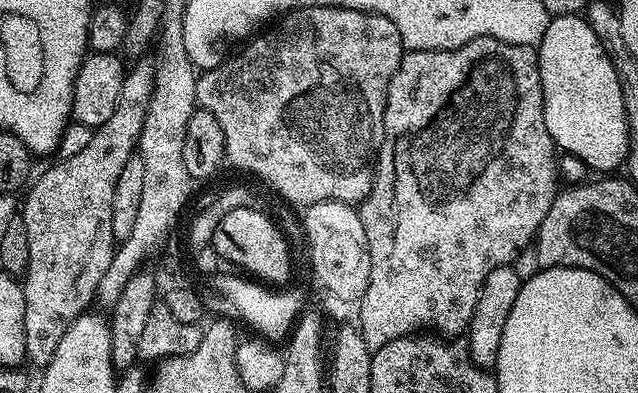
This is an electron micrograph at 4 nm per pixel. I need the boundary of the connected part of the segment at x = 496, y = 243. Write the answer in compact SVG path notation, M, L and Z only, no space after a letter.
M484 36L446 52L406 51L395 74L389 79L383 114L383 138L381 147L377 150L373 185L368 196L359 204L363 230L367 230L367 250L371 254L371 278L359 301L361 337L363 342L367 342L369 349L382 348L387 346L387 342L418 330L438 330L451 338L464 333L475 314L475 302L479 302L485 276L499 266L512 265L513 259L528 244L530 247L534 243L537 227L543 222L543 218L547 218L547 210L551 210L551 202L555 202L557 197L557 180L559 181L559 149L547 130L543 110L543 82L537 65L536 47L528 44L508 44Z

